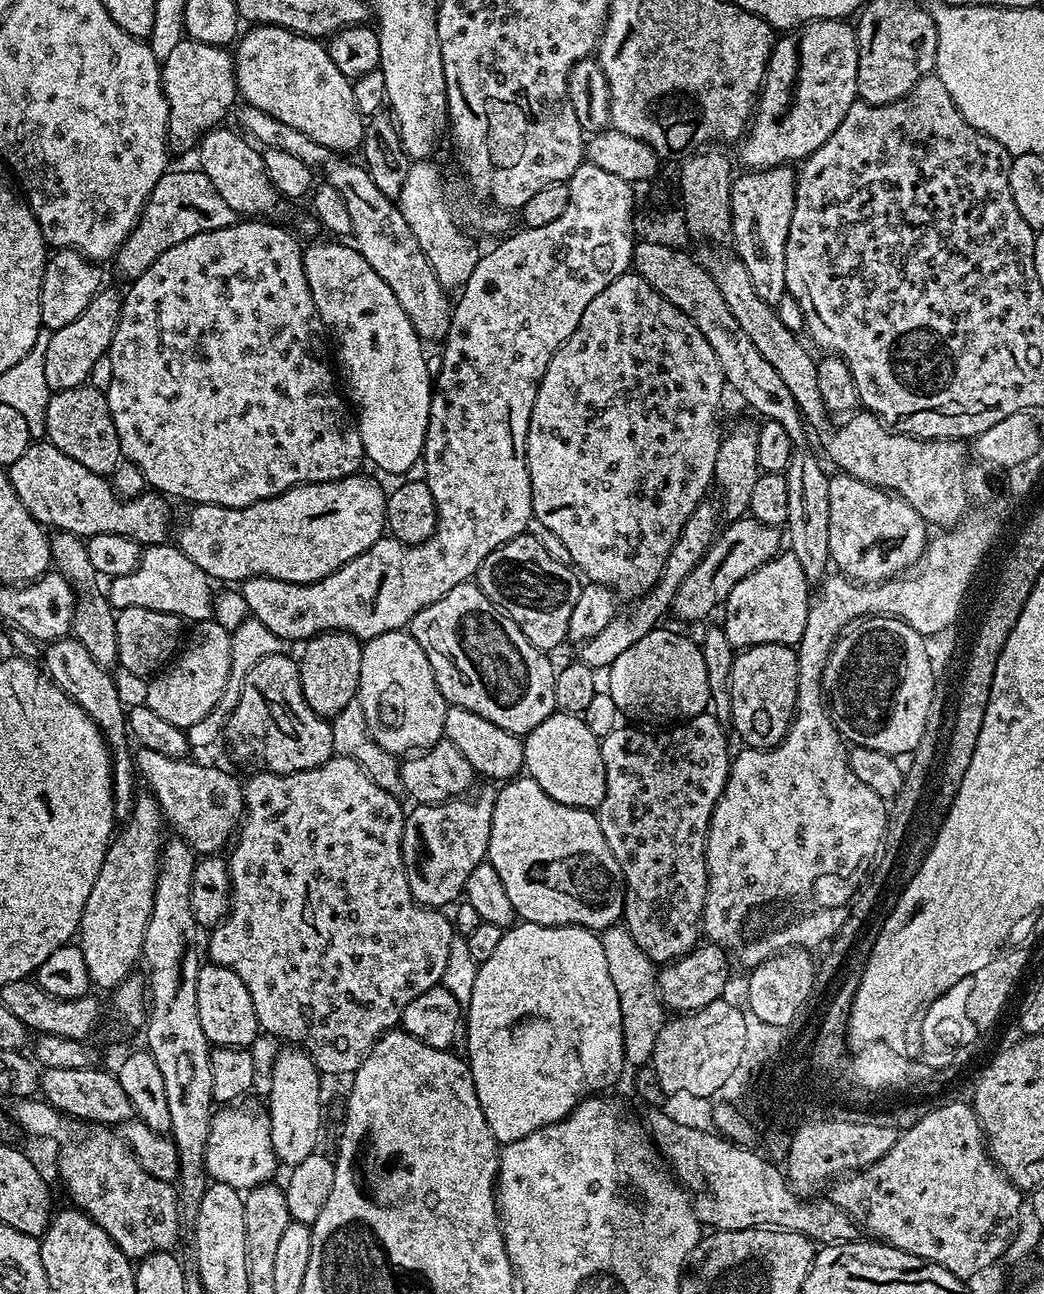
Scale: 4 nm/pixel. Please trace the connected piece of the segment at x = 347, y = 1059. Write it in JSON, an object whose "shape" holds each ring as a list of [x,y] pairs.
{"shape":[[[336,756],[322,766],[305,772],[291,772],[288,776],[257,771],[248,782],[246,780],[243,790],[246,811],[234,840],[236,849],[230,855],[231,911],[219,926],[211,929],[207,959],[234,970],[234,974],[246,982],[246,990],[250,990],[250,998],[254,1002],[256,1020],[265,1033],[268,1031],[270,1035],[284,1040],[280,1042],[287,1042],[305,1052],[321,1073],[347,1077],[359,1070],[380,1037],[401,1023],[406,1006],[443,981],[446,957],[450,954],[450,942],[454,935],[453,921],[449,917],[447,920],[441,909],[425,908],[419,904],[410,892],[402,852],[406,808],[396,801],[393,793],[382,790],[382,786],[374,783],[362,766],[358,766],[358,762]]]}

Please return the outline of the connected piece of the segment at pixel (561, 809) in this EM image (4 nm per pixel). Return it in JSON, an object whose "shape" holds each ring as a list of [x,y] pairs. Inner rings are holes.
{"shape":[[[527,774],[507,781],[496,793],[486,860],[498,872],[498,878],[521,921],[547,928],[573,924],[597,934],[621,923],[624,875],[618,866],[618,858],[614,858],[614,854],[610,854],[610,846],[606,846],[599,815],[586,808],[554,802],[554,798],[550,798],[550,794],[546,794],[546,790],[542,790],[542,786]]]}

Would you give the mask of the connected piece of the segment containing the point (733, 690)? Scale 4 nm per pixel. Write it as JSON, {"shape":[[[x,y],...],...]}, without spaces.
{"shape":[[[759,644],[736,652],[730,670],[731,727],[750,748],[775,748],[792,725],[798,698],[797,649],[786,644]]]}

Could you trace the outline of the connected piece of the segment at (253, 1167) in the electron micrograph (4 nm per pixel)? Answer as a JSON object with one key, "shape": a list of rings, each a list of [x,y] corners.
{"shape":[[[224,1106],[213,1115],[204,1167],[211,1179],[231,1188],[247,1190],[269,1183],[278,1169],[274,1146],[270,1140],[267,1111],[256,1108]]]}

